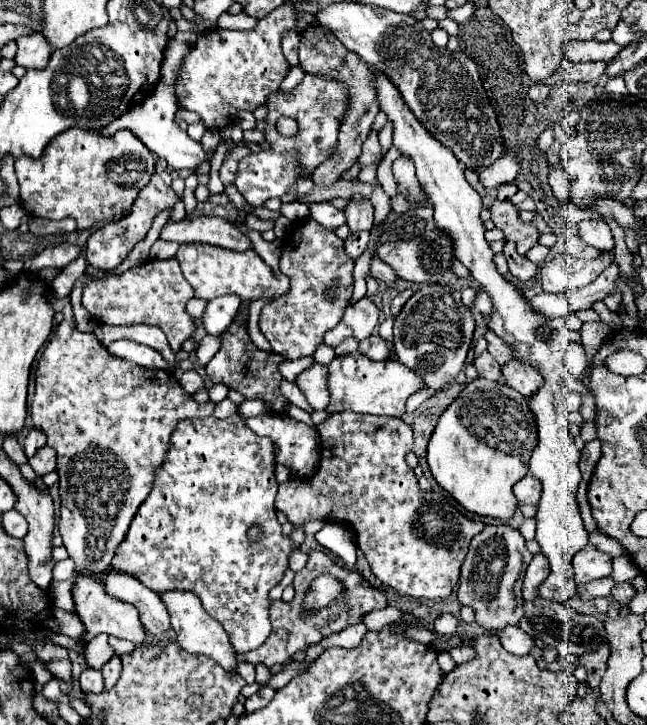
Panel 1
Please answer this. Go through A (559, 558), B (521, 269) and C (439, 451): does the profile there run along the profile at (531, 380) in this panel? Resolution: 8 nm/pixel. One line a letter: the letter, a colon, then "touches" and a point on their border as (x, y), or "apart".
A: touches (534, 369)
B: apart
C: touches (515, 389)

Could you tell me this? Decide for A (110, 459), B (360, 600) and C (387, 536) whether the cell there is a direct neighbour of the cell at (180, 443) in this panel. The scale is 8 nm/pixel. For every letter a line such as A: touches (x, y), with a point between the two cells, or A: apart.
A: touches (153, 479)
B: touches (266, 638)
C: touches (275, 497)

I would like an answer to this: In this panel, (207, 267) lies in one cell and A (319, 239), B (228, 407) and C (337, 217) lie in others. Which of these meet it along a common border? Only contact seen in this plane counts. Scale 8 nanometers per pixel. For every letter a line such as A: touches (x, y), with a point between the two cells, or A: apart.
A: touches (290, 284)
B: apart
C: apart

